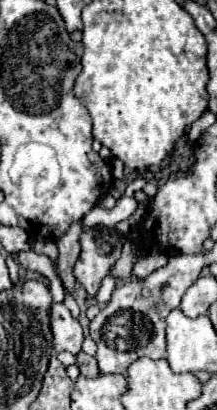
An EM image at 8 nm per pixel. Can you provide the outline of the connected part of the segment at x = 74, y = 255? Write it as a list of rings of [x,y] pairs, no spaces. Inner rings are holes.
[[[75,222],[71,224],[71,230],[67,230],[67,234],[63,234],[63,238],[59,238],[57,248],[59,248],[59,260],[57,260],[57,274],[61,276],[63,280],[63,286],[71,292],[73,284],[75,284],[75,276],[73,276],[73,266],[79,258],[79,252],[81,252],[81,244],[79,244],[79,238],[83,234],[83,222]]]

